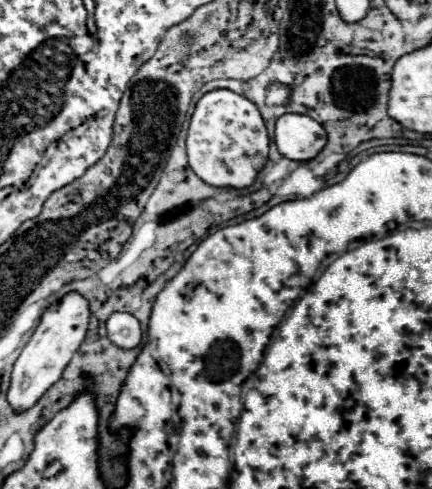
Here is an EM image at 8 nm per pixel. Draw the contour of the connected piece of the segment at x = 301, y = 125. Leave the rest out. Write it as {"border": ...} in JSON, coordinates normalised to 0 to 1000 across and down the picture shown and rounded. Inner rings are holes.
{"border":[[[660,231],[641,243],[637,297],[664,325],[715,329],[757,292],[752,264],[720,239],[697,231]]]}

